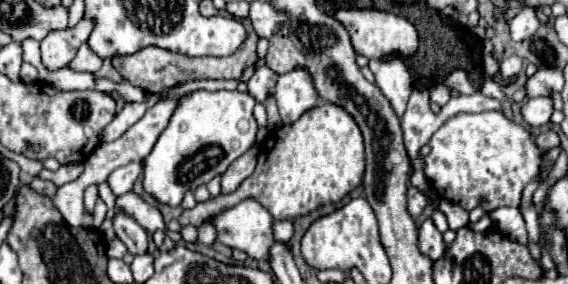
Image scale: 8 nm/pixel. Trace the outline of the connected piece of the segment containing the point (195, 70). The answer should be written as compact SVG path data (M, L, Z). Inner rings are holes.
M240 20L246 28L246 40L242 42L242 46L230 54L230 56L224 56L224 58L214 58L214 56L202 56L202 58L190 58L190 56L182 56L178 52L170 52L170 50L164 50L164 48L158 48L158 46L148 46L148 48L142 48L138 50L136 54L130 54L130 56L116 56L112 60L114 68L120 72L120 76L124 80L128 80L132 86L138 86L150 94L154 92L160 92L168 86L174 86L178 82L186 82L186 80L206 80L206 78L212 78L212 80L240 80L242 72L252 66L256 62L256 42L258 42L258 34L254 30L254 26L250 24L250 20Z

